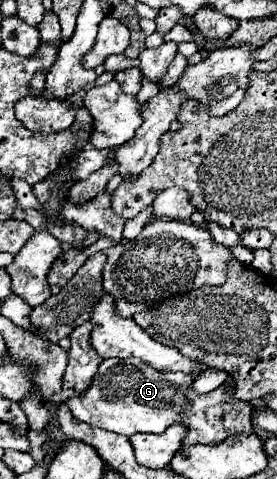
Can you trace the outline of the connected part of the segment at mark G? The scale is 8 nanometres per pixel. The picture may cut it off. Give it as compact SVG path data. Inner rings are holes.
M104 359L90 389L68 401L68 407L78 421L126 437L134 433L164 433L164 429L174 423L182 423L188 429L182 441L184 445L218 445L232 435L248 435L248 411L252 411L250 403L228 397L228 389L222 387L212 393L198 395L192 391L192 381L194 379L188 379L184 373L160 373L158 369L152 369L152 365L144 365L144 361ZM106 373L108 387L102 379Z

